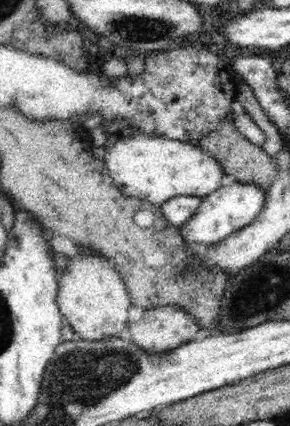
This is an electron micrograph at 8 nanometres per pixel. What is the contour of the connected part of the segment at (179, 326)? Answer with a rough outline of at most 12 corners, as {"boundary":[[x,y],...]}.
{"boundary":[[177,305],[146,310],[129,322],[132,341],[167,354],[199,334]]}

